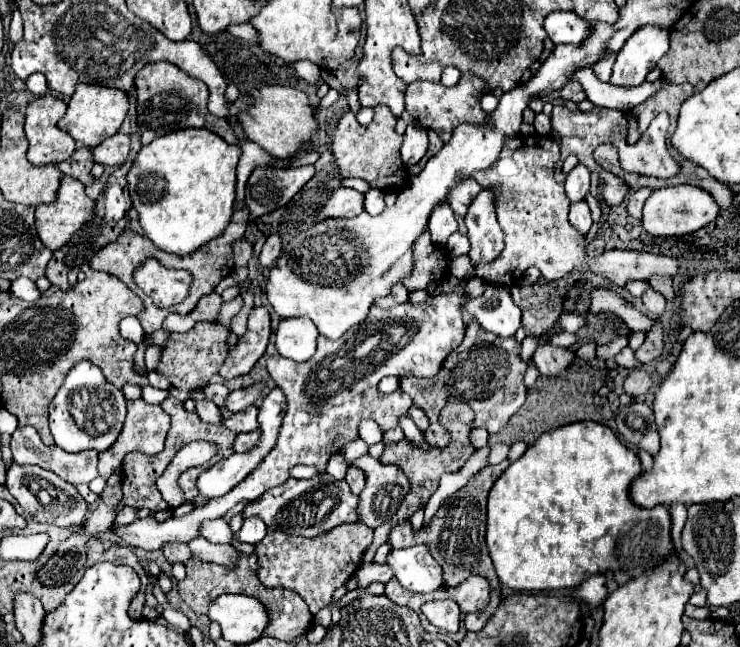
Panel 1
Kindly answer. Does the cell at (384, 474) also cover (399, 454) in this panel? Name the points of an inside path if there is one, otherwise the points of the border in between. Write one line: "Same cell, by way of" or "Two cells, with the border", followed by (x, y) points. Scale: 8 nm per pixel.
Two cells, with the border (397, 512), (401, 507), (402, 499), (410, 492), (409, 479), (401, 468), (396, 467), (396, 465), (383, 464), (379, 459)

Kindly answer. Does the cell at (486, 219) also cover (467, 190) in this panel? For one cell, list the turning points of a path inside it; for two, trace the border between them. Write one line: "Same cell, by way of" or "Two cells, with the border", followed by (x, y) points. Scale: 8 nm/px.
Two cells, with the border (464, 217), (466, 216), (466, 213), (469, 211), (472, 201), (478, 196), (478, 193), (480, 193), (481, 188)

